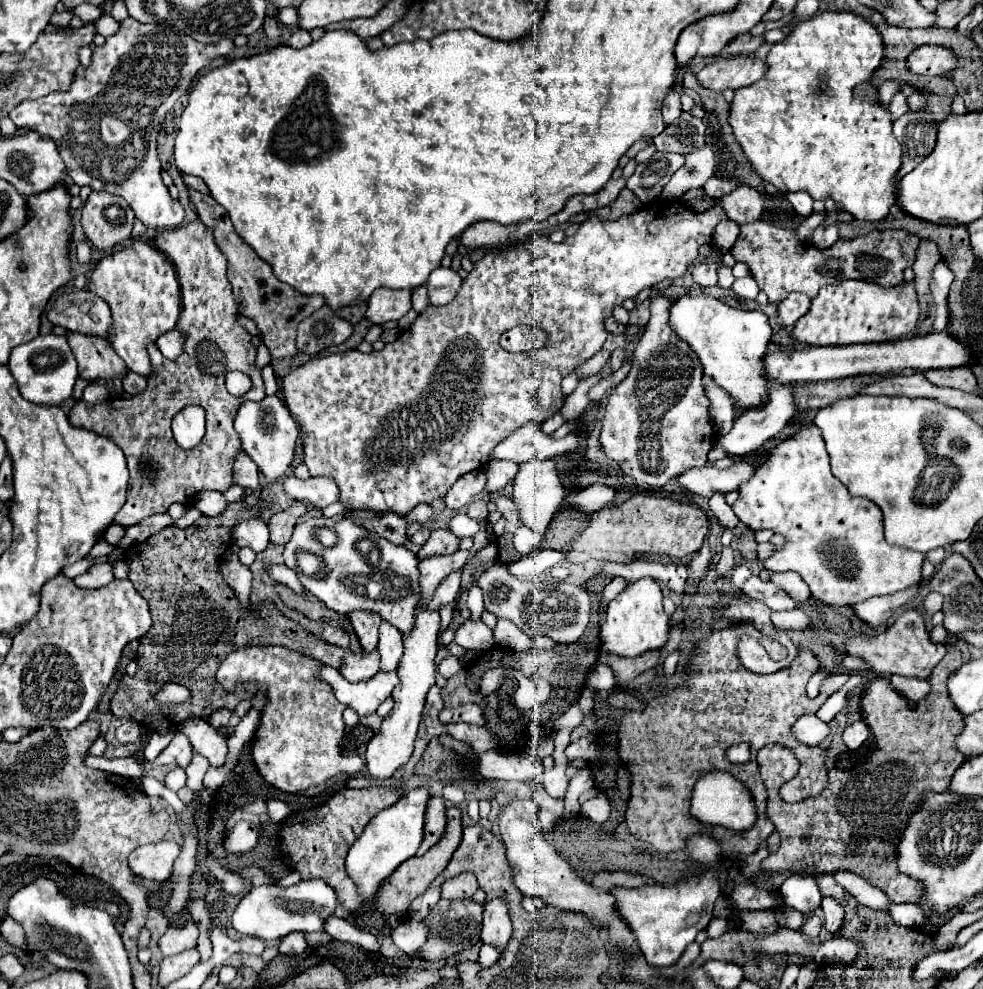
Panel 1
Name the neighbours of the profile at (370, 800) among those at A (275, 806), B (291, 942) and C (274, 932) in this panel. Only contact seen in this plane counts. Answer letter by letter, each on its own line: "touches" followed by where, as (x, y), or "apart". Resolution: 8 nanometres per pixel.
A: touches (288, 818)
B: apart
C: touches (326, 883)

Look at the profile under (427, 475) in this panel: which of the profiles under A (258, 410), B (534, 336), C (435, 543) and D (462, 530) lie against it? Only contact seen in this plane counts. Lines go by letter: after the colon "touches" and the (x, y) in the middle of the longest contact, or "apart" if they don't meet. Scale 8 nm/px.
A: touches (291, 415)
B: touches (524, 352)
C: apart
D: apart

